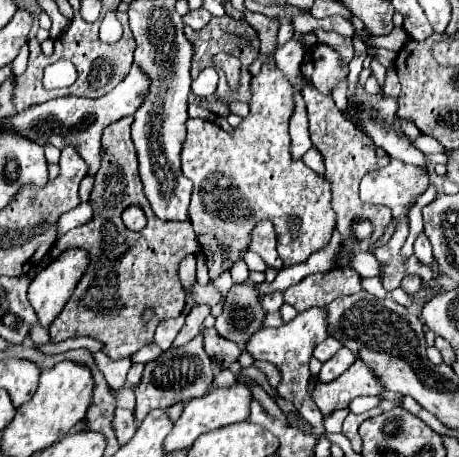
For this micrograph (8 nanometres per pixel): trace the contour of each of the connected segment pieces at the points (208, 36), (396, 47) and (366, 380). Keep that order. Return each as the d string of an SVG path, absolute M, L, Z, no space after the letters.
M227 14L223 18L211 18L211 22L201 28L201 30L193 30L189 26L185 26L185 36L189 42L193 42L195 46L195 56L193 56L193 66L191 66L191 76L197 76L203 68L211 66L213 62L213 56L219 54L219 52L227 52L227 54L233 54L241 60L241 86L237 86L237 100L241 102L249 102L249 80L251 80L251 74L249 74L249 64L259 56L259 38L257 38L257 32L247 24L247 22L237 22L237 20L231 20Z
M395 27L392 32L386 36L372 36L369 38L369 44L374 47L381 47L394 52L399 52L404 45L407 32L400 27Z
M355 360L355 364L335 378L329 384L317 384L311 390L311 398L319 406L321 414L327 418L335 410L347 408L347 404L357 396L375 396L383 390L381 382L375 378L375 374L361 362Z

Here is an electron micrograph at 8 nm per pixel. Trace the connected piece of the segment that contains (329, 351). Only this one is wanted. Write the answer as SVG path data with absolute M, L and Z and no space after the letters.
M329 336L329 338L325 338L325 342L321 342L321 344L313 350L313 358L317 358L319 362L325 362L325 360L333 358L339 348L341 348L341 342L337 342L333 336Z

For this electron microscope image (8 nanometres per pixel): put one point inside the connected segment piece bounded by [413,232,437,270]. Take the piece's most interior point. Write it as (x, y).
(422, 248)

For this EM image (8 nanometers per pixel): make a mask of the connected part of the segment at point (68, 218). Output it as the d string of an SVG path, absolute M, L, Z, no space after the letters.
M79 204L77 208L65 212L65 214L59 218L59 222L57 222L59 234L65 234L65 232L69 232L69 230L73 230L73 228L77 228L77 226L83 226L85 222L89 222L91 214L93 214L93 210L91 210L89 204Z

